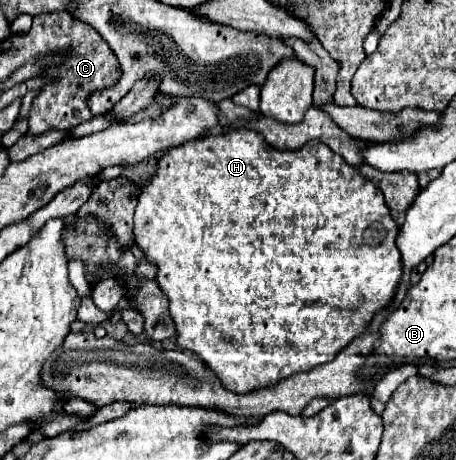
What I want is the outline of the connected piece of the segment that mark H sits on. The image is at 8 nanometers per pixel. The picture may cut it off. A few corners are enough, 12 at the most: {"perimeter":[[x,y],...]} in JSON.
{"perimeter":[[253,129],[159,157],[135,245],[233,393],[399,285],[383,193]]}

